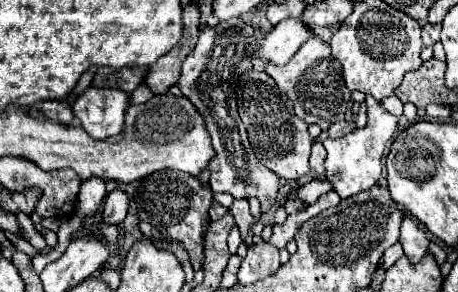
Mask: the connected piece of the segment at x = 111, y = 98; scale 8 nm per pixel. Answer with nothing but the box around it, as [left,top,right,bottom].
[74,86,130,140]

